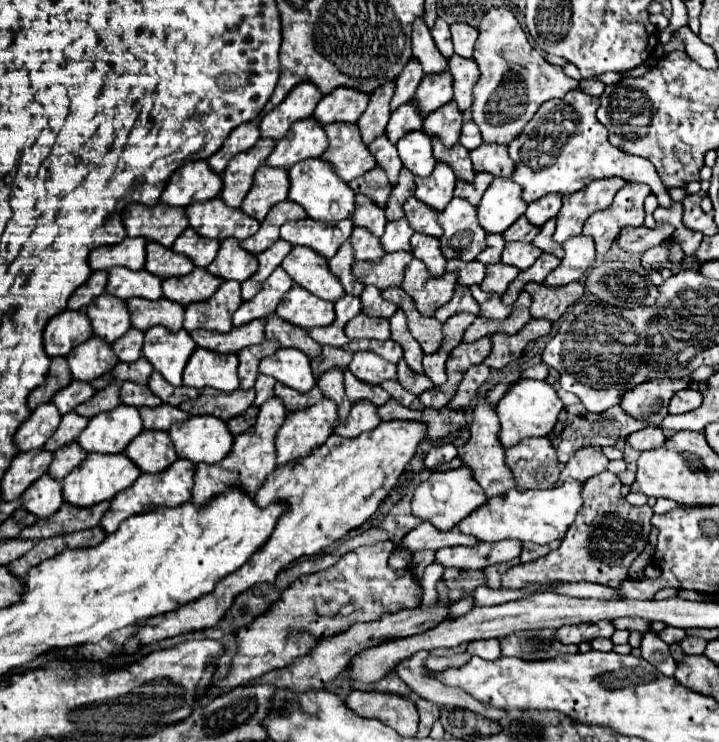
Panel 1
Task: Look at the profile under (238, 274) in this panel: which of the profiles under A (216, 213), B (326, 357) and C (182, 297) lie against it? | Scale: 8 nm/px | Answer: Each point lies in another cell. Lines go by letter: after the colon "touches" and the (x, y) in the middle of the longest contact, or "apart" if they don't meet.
A: touches (230, 237)
B: apart
C: touches (213, 274)

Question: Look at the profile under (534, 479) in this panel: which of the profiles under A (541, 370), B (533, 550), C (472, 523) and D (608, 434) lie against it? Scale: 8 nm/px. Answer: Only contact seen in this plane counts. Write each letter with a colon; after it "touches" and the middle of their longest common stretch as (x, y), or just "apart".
A: apart
B: apart
C: touches (536, 489)
D: touches (554, 450)

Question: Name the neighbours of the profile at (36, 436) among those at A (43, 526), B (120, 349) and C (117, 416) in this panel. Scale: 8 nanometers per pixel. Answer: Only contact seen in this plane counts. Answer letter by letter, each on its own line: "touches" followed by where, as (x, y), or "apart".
A: apart
B: apart
C: apart

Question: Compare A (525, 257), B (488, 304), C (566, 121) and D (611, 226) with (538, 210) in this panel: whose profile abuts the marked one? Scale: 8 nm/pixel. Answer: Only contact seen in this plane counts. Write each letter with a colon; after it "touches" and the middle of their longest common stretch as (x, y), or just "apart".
A: apart
B: apart
C: touches (544, 195)
D: apart

